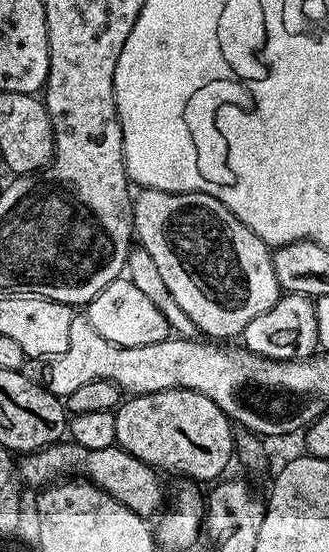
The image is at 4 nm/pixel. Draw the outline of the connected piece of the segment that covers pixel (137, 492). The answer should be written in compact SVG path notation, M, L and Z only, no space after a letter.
M63 440L55 442L53 446L45 446L43 450L33 454L27 454L21 461L17 463L16 470L25 485L27 482L30 486L45 488L67 476L81 476L93 482L98 489L115 498L120 504L124 504L124 508L136 512L136 516L141 518L153 519L164 506L162 482L158 479L159 471L117 444L108 448L89 450L80 448L80 444L75 442Z

